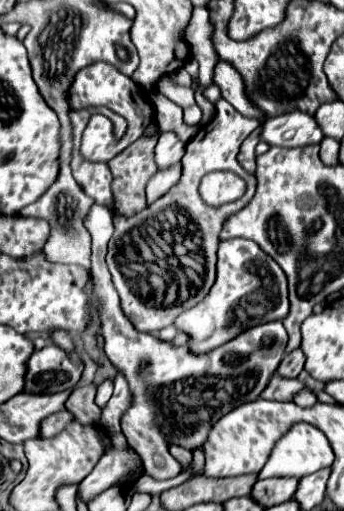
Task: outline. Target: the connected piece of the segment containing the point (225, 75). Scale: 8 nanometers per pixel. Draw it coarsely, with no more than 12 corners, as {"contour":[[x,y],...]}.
{"contour":[[225,60],[215,66],[215,84],[243,116],[265,122],[245,94],[243,76]]}

